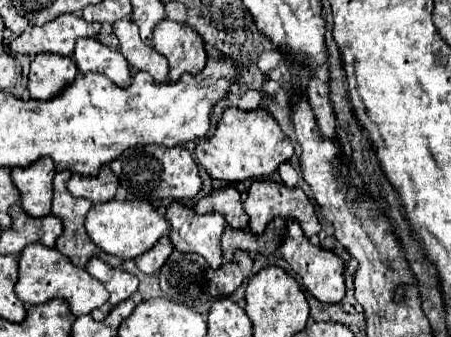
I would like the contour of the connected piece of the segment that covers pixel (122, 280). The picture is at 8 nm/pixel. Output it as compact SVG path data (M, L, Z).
M91 258L85 268L87 268L89 274L93 274L97 280L101 280L101 284L111 292L109 302L91 312L91 316L95 320L103 320L111 312L111 308L115 308L115 304L119 304L121 300L125 300L127 296L131 296L137 290L139 280L133 274L127 274L121 268L119 270L111 268L105 262L101 262L99 258Z

